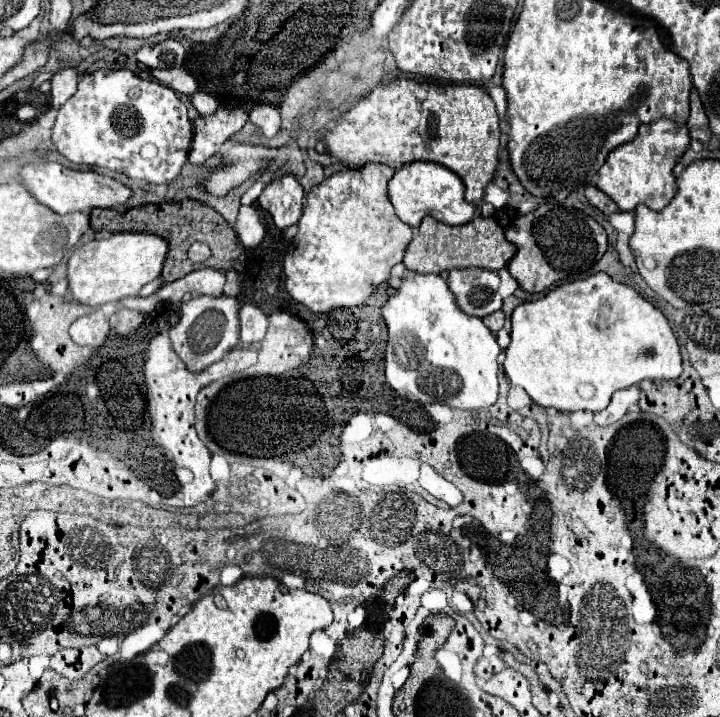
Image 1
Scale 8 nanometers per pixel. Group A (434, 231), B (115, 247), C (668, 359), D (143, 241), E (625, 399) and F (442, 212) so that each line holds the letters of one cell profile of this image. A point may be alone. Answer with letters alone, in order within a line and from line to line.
A
B D
C
E
F

